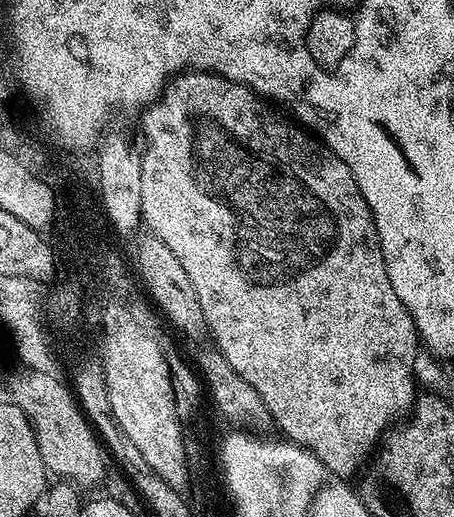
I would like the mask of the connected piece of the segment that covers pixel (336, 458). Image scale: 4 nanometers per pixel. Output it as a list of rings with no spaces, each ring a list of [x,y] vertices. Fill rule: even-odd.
[[[186,70],[172,77],[166,83],[165,91],[148,108],[144,109],[142,115],[145,116],[141,120],[141,128],[145,131],[145,148],[143,147],[143,151],[141,152],[141,214],[144,225],[146,227],[149,226],[148,231],[152,235],[158,236],[163,242],[167,242],[167,247],[175,253],[175,258],[179,258],[179,262],[183,262],[183,270],[187,270],[187,278],[191,278],[191,286],[195,286],[195,294],[199,294],[199,306],[203,306],[205,327],[211,333],[211,336],[213,332],[212,343],[223,354],[223,358],[227,358],[227,362],[231,362],[231,370],[235,370],[235,374],[239,374],[239,378],[243,378],[243,382],[251,382],[251,386],[255,386],[255,390],[263,398],[265,409],[269,411],[269,420],[272,423],[277,423],[281,427],[280,435],[288,438],[292,443],[297,444],[301,448],[305,448],[311,454],[315,454],[315,458],[319,458],[319,462],[323,462],[323,466],[327,466],[327,470],[331,470],[331,474],[342,478],[350,478],[349,476],[353,475],[353,477],[356,477],[362,471],[366,461],[370,459],[371,453],[378,447],[381,437],[385,435],[390,425],[400,421],[402,418],[408,417],[409,413],[413,410],[413,405],[419,395],[419,385],[413,379],[413,367],[415,366],[415,358],[419,351],[417,327],[407,310],[407,306],[403,306],[403,302],[399,302],[399,294],[395,294],[395,289],[391,287],[391,278],[387,278],[387,266],[383,258],[379,234],[375,230],[373,215],[363,198],[363,194],[359,194],[359,186],[355,182],[355,178],[351,174],[347,162],[343,162],[343,158],[336,156],[329,147],[321,143],[316,135],[310,134],[304,127],[298,126],[296,123],[293,123],[294,125],[288,124],[283,117],[277,116],[276,110],[278,111],[266,97],[257,95],[246,84],[229,80],[226,76],[218,76],[215,72]]]

